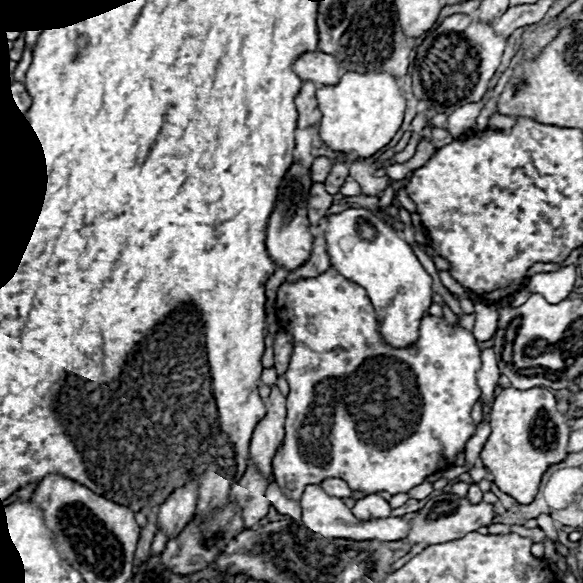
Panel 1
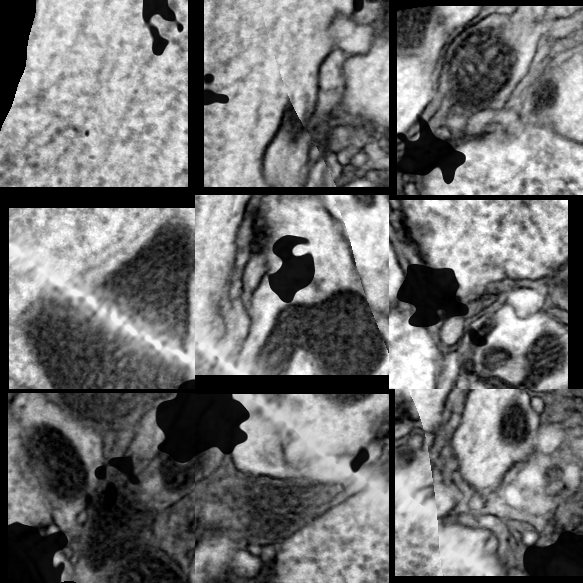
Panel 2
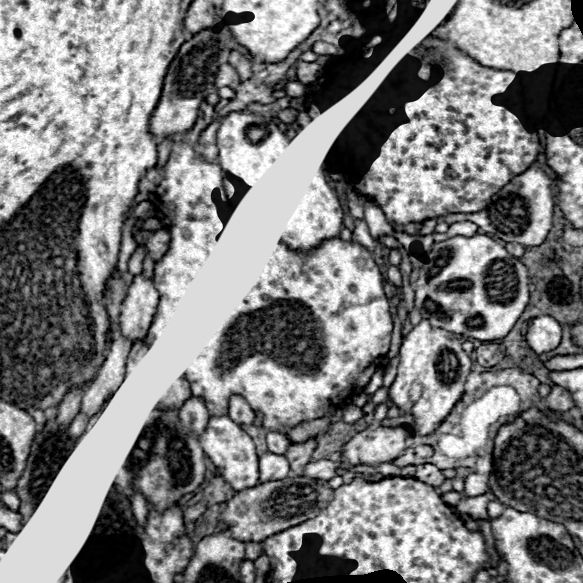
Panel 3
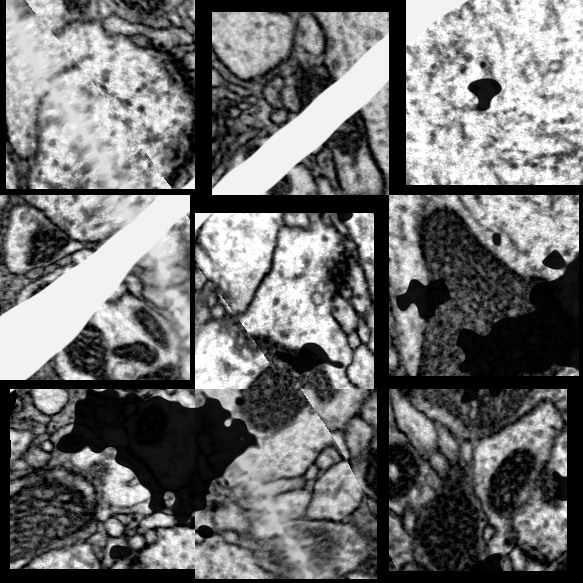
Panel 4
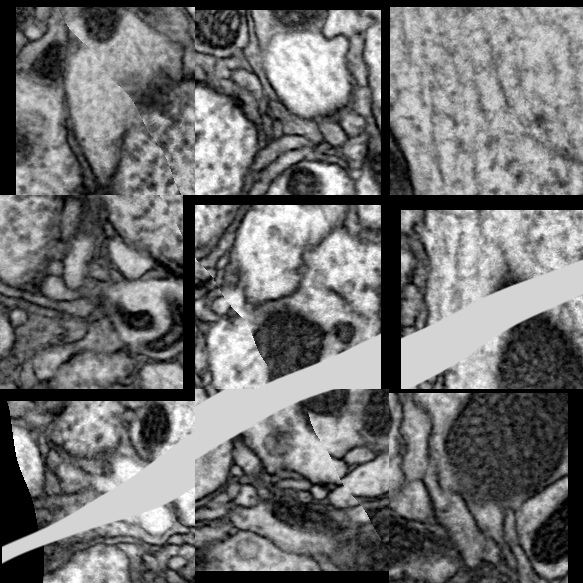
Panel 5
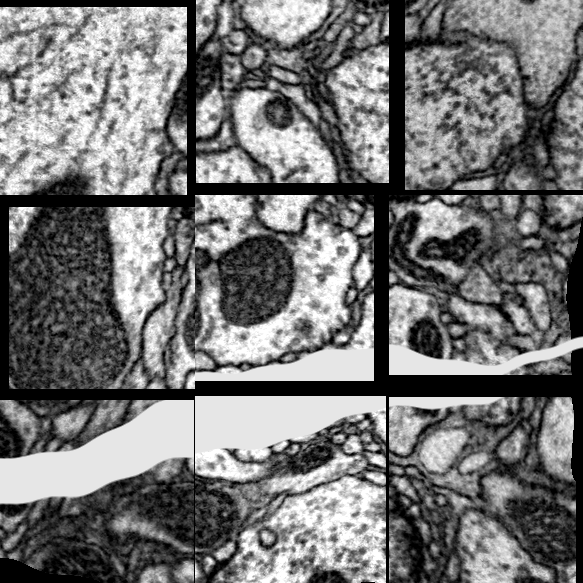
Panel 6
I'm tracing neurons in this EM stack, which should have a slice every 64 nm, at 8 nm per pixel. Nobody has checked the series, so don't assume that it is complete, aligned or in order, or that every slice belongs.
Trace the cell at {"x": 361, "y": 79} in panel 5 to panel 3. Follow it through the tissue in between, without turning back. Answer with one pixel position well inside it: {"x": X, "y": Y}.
{"x": 200, "y": 15}

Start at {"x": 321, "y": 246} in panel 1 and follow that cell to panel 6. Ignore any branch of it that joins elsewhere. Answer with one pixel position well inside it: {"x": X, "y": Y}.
{"x": 224, "y": 139}

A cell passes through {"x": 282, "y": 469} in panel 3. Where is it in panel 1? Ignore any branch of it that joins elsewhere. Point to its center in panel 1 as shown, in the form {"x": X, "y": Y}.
{"x": 370, "y": 507}

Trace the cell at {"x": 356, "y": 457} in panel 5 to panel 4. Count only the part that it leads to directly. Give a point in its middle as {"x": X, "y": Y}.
{"x": 328, "y": 457}

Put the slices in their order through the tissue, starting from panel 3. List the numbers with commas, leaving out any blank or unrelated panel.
3, 4, 2, 1, 6, 5

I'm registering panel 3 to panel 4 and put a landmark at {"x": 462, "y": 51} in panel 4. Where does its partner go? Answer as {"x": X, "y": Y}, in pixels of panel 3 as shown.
{"x": 74, "y": 23}

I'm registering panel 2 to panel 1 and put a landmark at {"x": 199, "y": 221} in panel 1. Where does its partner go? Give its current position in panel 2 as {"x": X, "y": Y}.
{"x": 183, "y": 140}

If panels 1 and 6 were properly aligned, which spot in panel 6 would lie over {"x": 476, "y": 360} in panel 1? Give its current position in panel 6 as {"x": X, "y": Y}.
{"x": 353, "y": 254}

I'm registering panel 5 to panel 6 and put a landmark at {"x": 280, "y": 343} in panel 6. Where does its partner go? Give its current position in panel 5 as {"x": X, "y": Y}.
{"x": 299, "y": 460}

